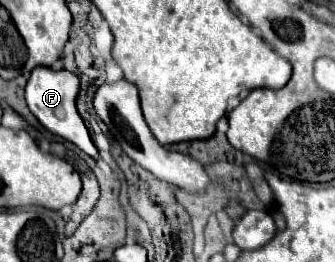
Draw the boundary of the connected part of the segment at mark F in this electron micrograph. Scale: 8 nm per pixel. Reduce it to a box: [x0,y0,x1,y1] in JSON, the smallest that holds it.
[25,67,99,159]

